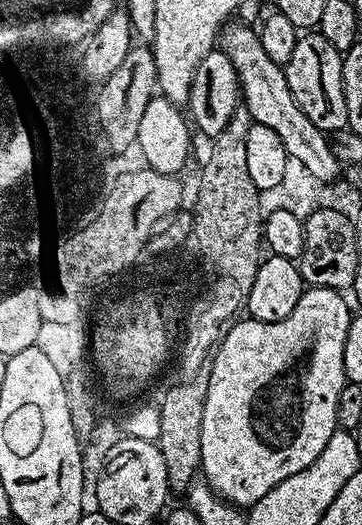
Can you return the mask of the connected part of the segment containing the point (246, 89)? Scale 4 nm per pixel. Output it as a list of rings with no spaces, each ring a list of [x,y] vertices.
[[[226,23],[222,27],[219,48],[227,54],[227,58],[231,58],[235,66],[237,81],[241,83],[243,107],[251,114],[253,123],[267,126],[267,130],[275,130],[290,160],[303,162],[303,166],[311,170],[315,178],[326,182],[336,181],[336,176],[343,171],[343,165],[333,152],[330,137],[321,132],[319,126],[307,118],[307,114],[303,114],[299,102],[295,102],[295,94],[291,94],[291,86],[287,86],[284,67],[267,58],[267,50],[263,50],[258,29],[233,23]]]

